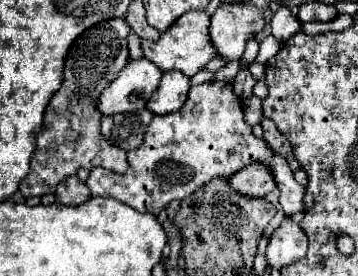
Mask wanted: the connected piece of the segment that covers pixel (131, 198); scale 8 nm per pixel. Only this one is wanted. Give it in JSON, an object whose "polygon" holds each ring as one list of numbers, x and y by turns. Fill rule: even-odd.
{"polygon":[[204,82,190,88,188,100,180,110,152,118,140,148,128,152,126,174,106,176,104,168,92,168,86,186,90,188,92,196,118,198,138,212,160,214,168,202,184,200,214,176,230,178,250,162,270,166,280,188,280,204,288,216,304,210,306,188,294,180,294,172,290,170,288,162,280,154,268,150,262,138,252,134,252,128,244,122,242,102,234,94,232,84]]}

